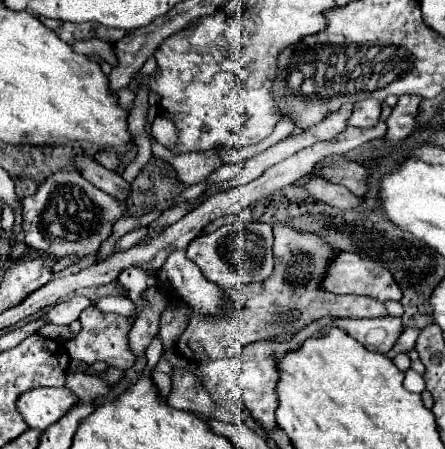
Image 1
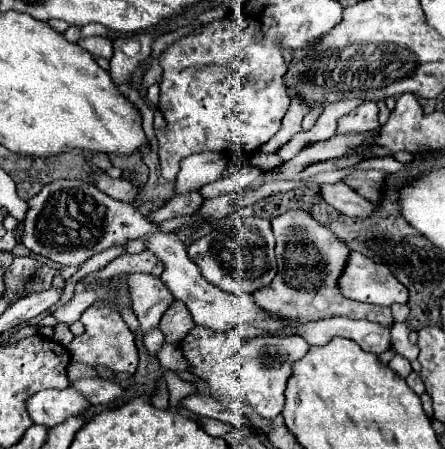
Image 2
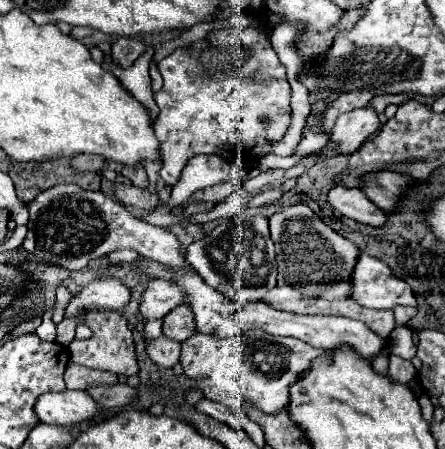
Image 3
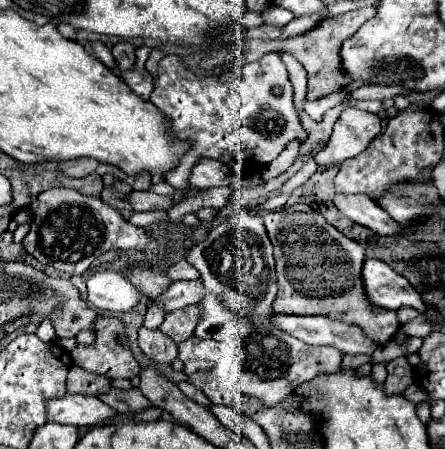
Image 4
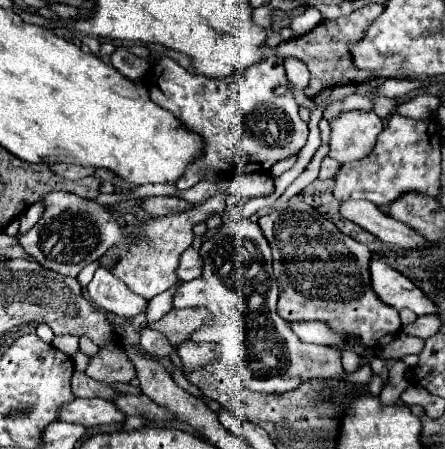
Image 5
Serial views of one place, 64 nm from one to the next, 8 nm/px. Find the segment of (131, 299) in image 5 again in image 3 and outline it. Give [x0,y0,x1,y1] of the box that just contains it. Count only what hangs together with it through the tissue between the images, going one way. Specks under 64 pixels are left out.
[64,278,130,318]

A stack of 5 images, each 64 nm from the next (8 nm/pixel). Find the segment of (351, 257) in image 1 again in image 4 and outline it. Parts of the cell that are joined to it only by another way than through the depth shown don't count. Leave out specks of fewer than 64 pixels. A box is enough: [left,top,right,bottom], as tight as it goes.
[362,258,424,312]

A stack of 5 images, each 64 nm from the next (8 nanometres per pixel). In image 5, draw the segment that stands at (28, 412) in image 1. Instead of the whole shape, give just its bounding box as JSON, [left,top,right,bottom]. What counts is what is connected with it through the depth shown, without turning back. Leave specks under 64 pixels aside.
[58,398,126,426]

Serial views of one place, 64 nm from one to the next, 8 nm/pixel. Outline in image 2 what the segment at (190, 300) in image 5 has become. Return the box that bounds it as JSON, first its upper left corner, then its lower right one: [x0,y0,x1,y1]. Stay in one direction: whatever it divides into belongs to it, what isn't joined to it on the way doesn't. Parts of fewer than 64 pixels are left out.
[126,274,174,340]

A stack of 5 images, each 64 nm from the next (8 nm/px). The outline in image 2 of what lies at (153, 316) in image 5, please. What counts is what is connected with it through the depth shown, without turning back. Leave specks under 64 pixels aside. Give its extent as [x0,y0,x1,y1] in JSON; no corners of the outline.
[144,328,164,354]

